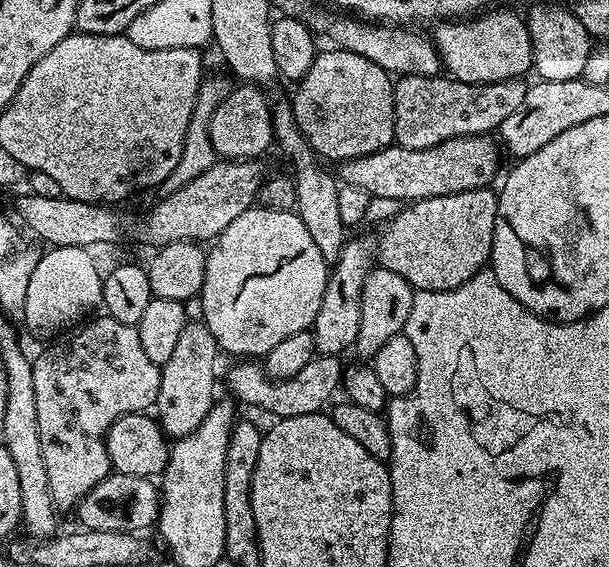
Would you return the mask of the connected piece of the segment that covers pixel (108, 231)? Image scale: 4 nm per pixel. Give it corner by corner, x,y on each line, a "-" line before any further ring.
217,159
198,178
186,182
174,194
157,199
157,204
149,212
144,212
137,218
132,212
119,212
121,209
107,204
91,204
90,202
78,202
69,196
55,194
56,196
20,196
16,200
16,212
24,219
23,227
33,232
40,239
45,240
45,245
61,248
62,246
78,246
79,248
95,249
95,244
112,244
115,240
141,240
144,244
159,246
170,242
182,242
191,240
193,242
211,242
220,235
238,214
242,214
247,208
257,203
260,187
264,185
266,173
260,165
259,159
250,160
226,160

